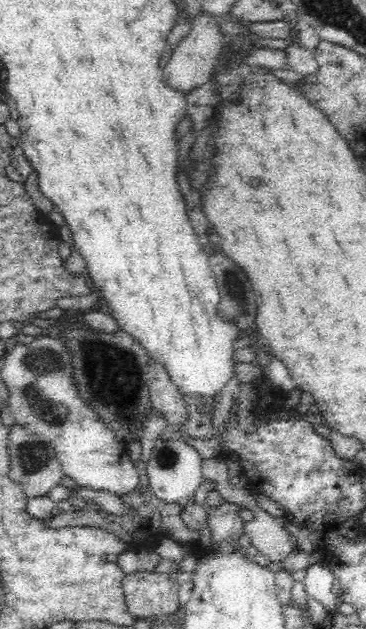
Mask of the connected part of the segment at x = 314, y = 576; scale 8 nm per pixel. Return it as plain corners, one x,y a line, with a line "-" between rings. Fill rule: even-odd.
316,562
306,569
303,583
306,597
313,597
324,606
328,612
338,610
342,604
339,592
333,592
334,572
325,562

